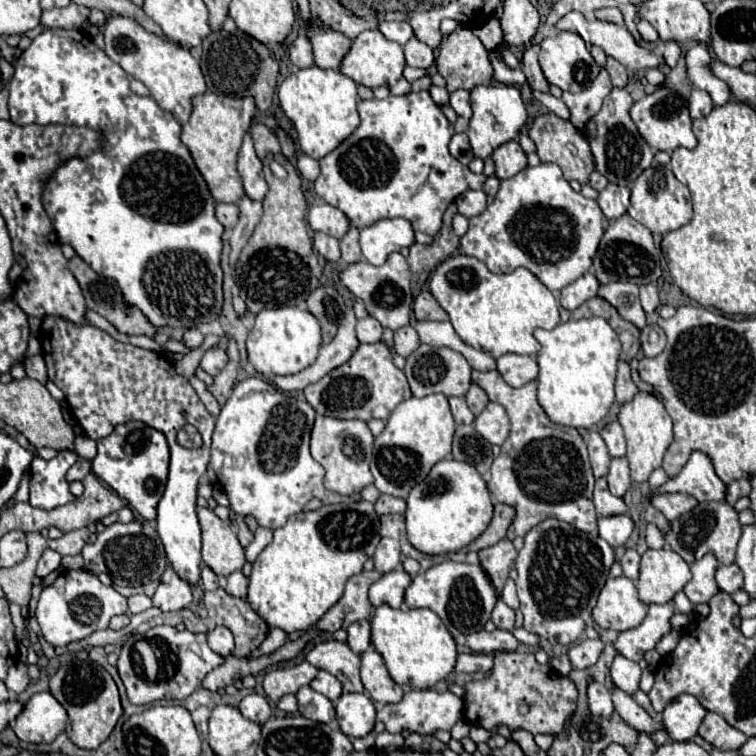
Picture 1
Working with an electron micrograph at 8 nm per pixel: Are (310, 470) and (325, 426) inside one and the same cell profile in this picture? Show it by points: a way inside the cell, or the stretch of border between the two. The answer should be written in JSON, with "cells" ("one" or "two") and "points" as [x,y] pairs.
{"cells":"two","points":[[316,415],[309,448],[312,457],[325,469],[323,482],[326,489],[343,496],[360,494]]}

